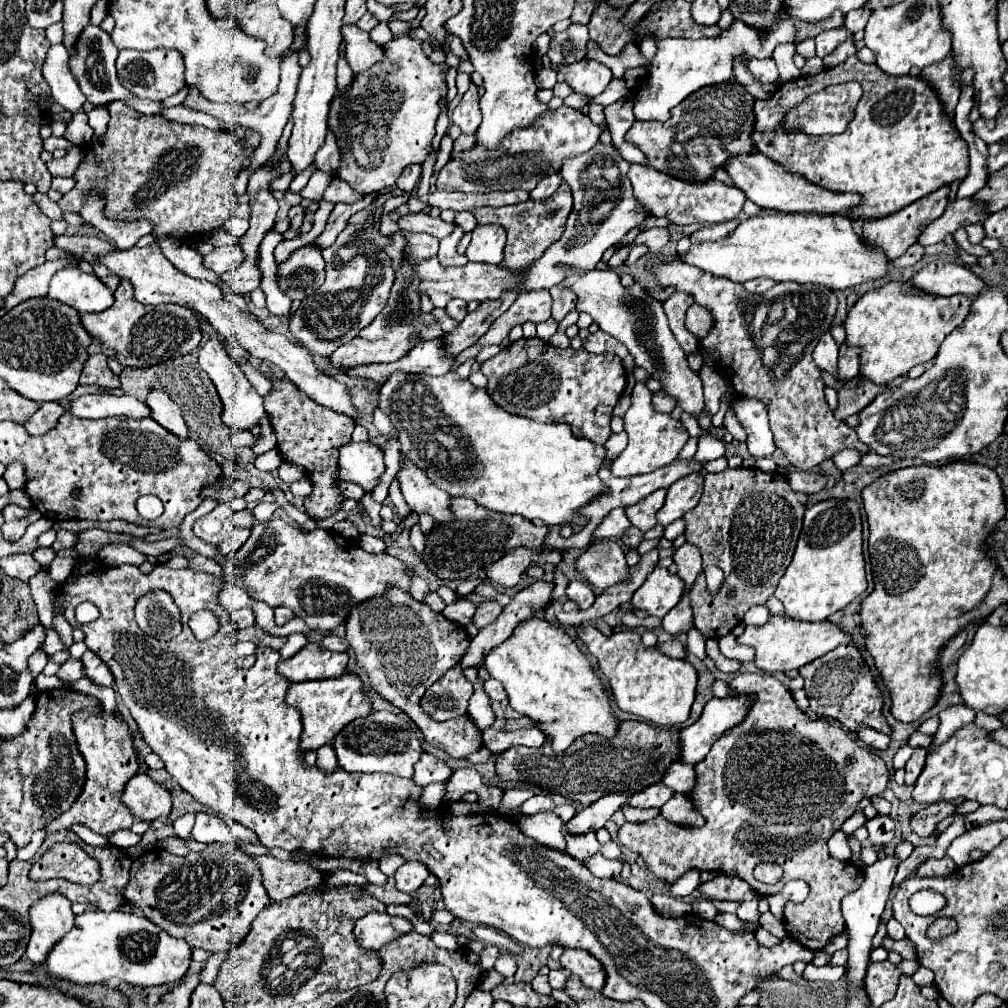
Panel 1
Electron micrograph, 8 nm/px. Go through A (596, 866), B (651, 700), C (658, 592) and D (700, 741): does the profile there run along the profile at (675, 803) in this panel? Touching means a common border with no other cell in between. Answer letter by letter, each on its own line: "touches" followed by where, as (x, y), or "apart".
A: apart
B: apart
C: apart
D: apart

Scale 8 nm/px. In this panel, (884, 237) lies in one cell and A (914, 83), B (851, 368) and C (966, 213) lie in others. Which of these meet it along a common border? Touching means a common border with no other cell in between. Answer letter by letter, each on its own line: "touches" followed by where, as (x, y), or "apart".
A: touches (910, 202)
B: apart
C: touches (932, 221)

